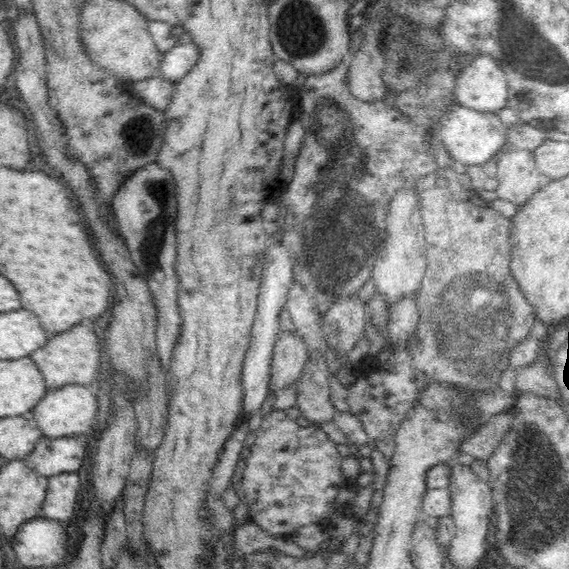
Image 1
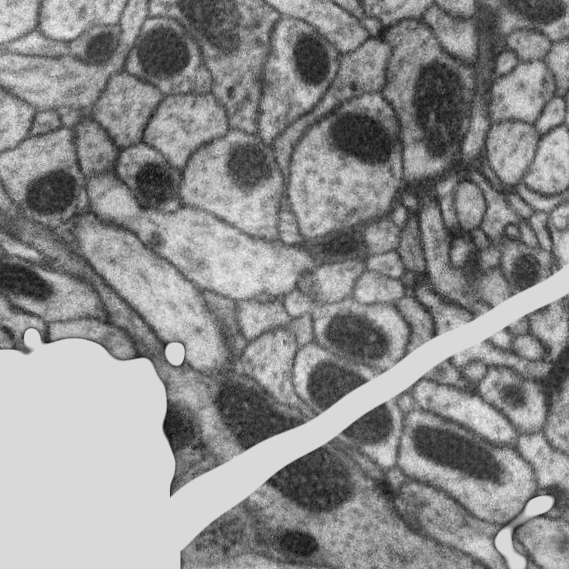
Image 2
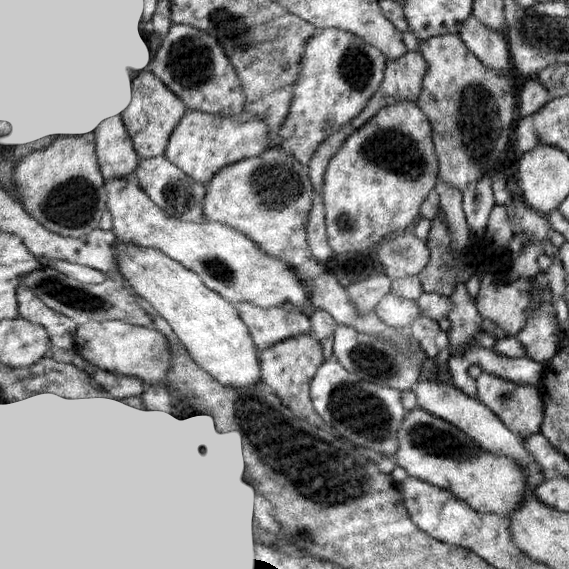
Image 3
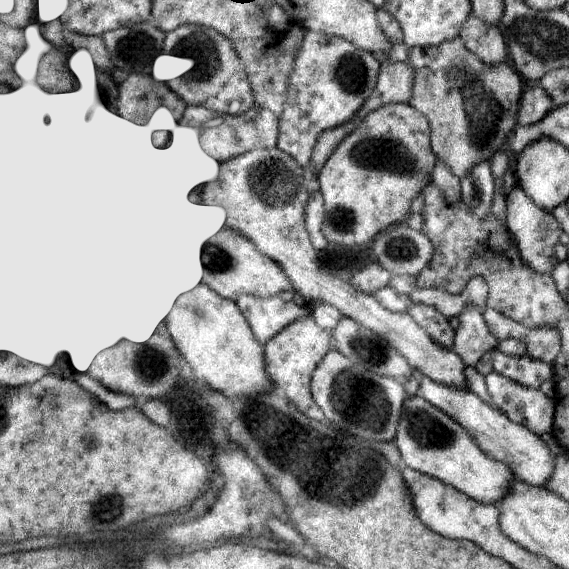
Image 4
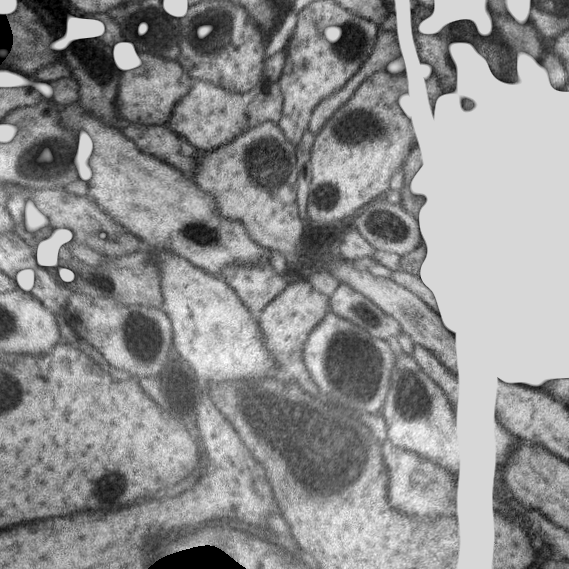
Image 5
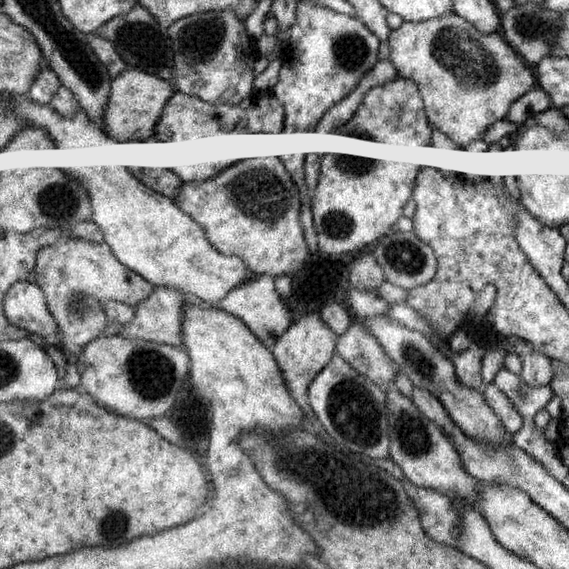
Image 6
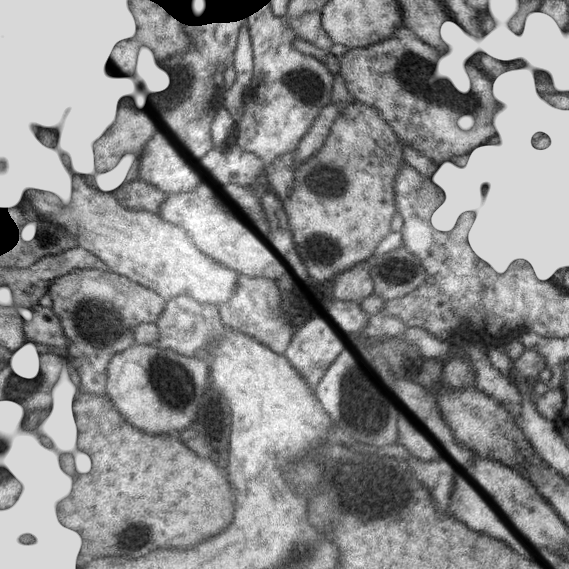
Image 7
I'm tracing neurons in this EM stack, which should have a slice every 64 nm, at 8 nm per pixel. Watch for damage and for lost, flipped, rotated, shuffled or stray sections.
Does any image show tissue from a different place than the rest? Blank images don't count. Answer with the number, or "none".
1

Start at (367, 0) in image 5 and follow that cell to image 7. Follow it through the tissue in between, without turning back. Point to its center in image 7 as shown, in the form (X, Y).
(311, 27)

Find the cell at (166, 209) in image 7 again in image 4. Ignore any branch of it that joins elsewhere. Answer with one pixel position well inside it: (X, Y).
(263, 194)

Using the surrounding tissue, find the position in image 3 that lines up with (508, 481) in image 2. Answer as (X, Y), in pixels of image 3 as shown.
(508, 476)

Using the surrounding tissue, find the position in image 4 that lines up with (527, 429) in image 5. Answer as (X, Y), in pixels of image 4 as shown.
(506, 461)

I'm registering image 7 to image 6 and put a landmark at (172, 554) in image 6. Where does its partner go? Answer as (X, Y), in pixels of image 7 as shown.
(199, 562)

